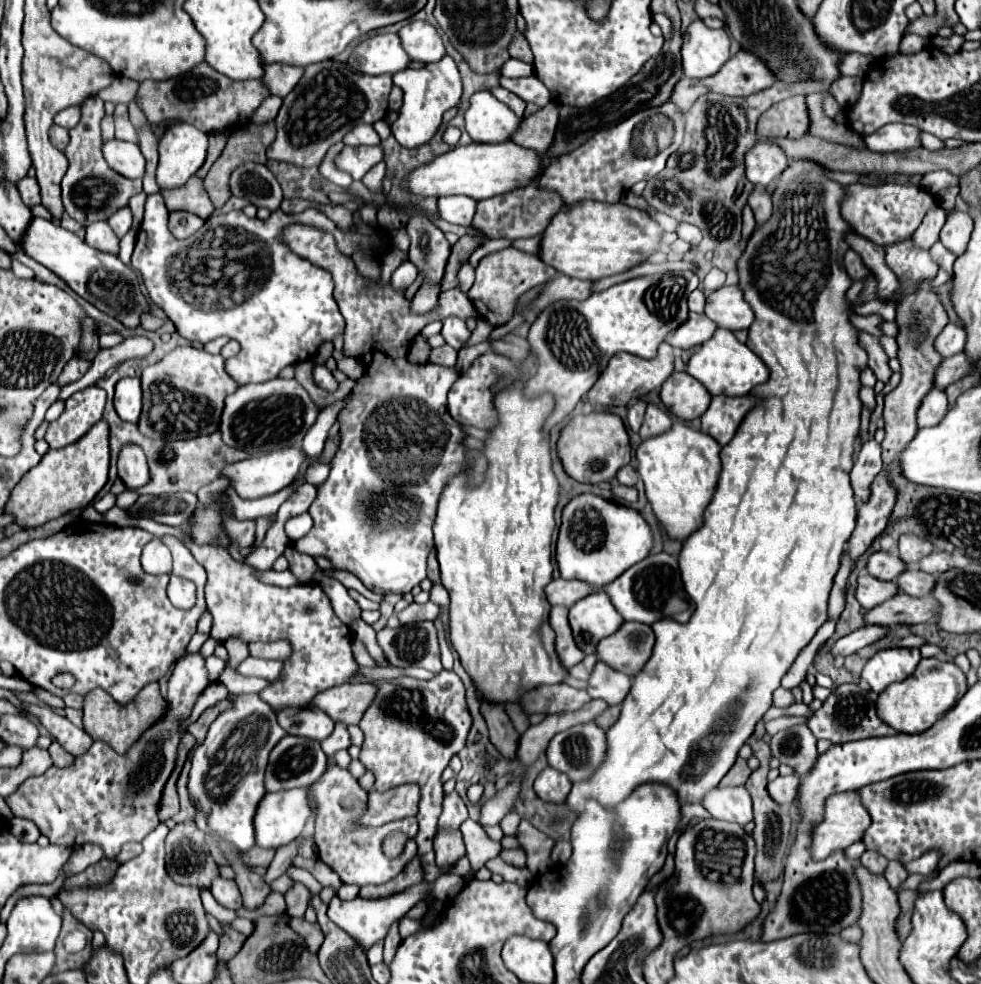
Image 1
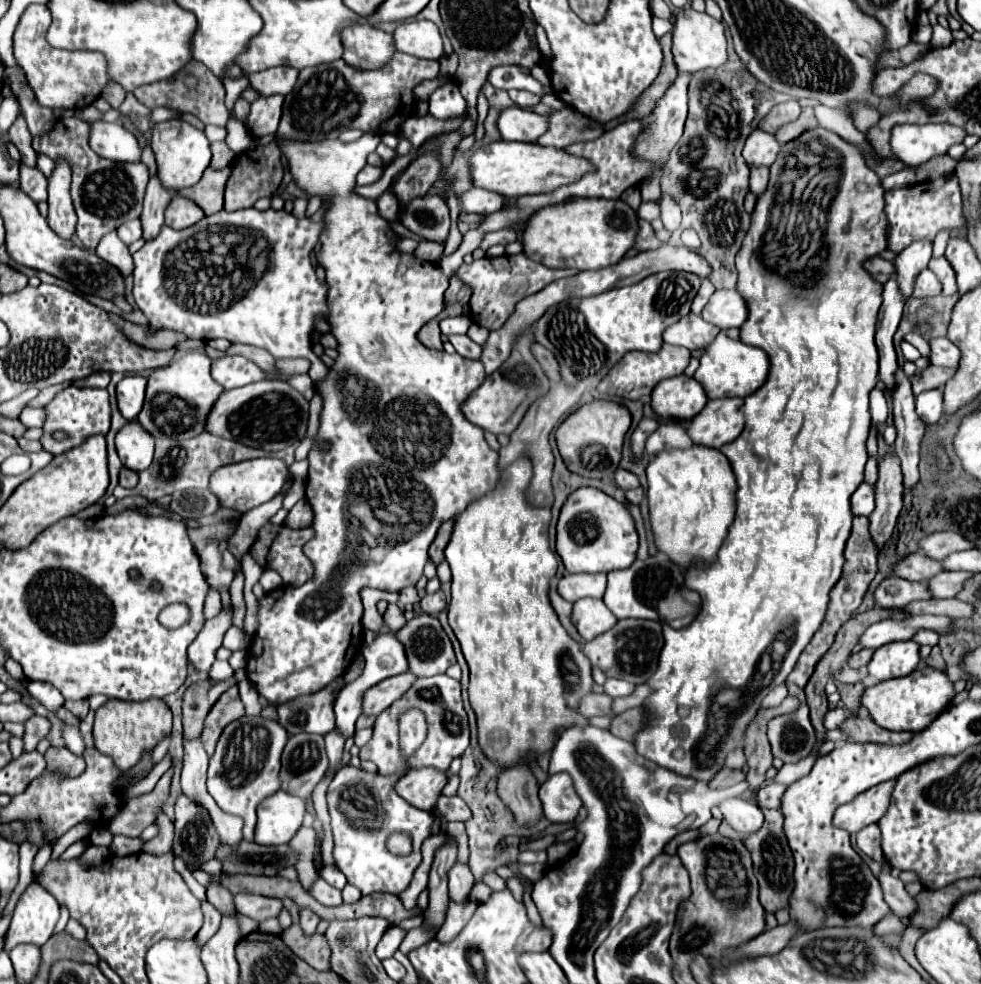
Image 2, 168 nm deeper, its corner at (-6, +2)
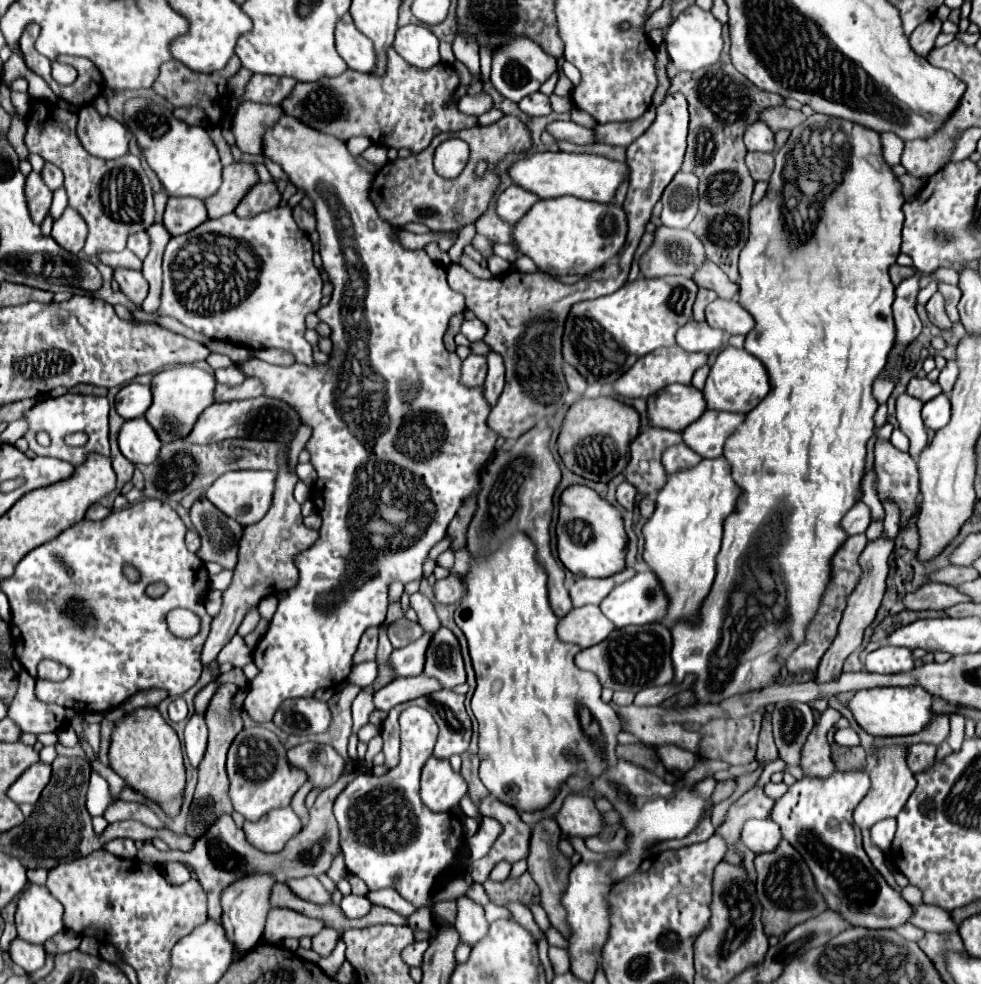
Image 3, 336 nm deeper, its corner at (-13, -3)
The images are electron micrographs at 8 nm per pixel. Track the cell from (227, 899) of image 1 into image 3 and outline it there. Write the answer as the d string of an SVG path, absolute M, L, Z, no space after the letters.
M272 908L268 912L268 920L266 920L262 940L264 942L276 942L280 938L304 938L304 936L312 938L324 928L326 928L324 920L308 918L300 912L292 912L286 908L284 910Z

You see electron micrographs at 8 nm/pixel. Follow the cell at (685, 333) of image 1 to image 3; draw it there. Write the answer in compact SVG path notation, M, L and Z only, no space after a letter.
M690 320L676 332L676 342L688 352L712 352L722 348L726 334L710 328L706 322Z

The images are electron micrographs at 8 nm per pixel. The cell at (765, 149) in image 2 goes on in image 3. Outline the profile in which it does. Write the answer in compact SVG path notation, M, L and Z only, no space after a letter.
M756 120L754 124L750 124L746 128L744 144L752 152L756 152L756 150L758 152L772 152L774 150L774 134L762 120Z

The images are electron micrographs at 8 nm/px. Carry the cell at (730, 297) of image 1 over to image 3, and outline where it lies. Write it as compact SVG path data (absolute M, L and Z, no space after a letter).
M714 300L706 308L706 322L726 334L748 334L754 328L754 318L738 304L738 300Z

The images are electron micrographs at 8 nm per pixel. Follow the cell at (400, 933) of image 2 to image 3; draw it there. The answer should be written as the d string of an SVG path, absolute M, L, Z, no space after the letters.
M414 942L404 950L404 962L408 962L408 966L420 966L426 948L428 948L428 942Z

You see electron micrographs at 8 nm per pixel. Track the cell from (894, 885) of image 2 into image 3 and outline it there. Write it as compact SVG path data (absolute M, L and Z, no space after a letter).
M916 906L916 912L910 922L926 932L958 932L958 924L952 920L950 912L940 906Z

